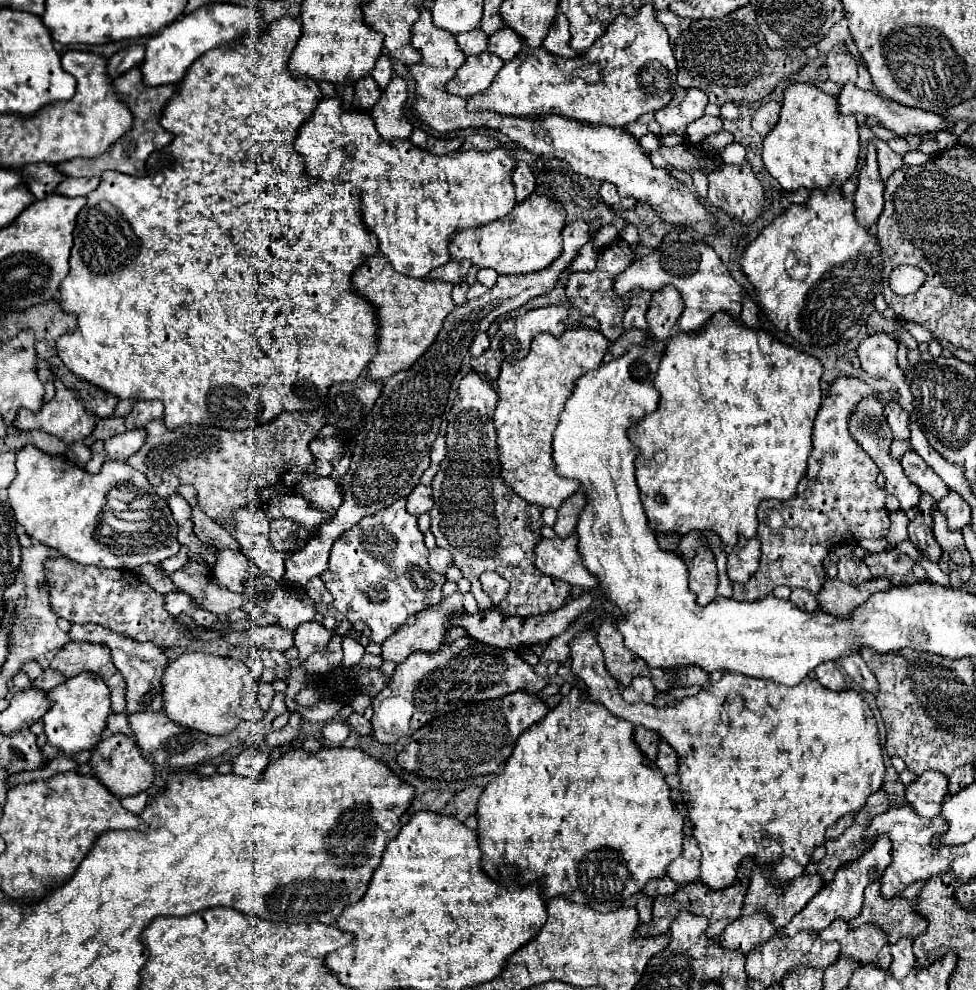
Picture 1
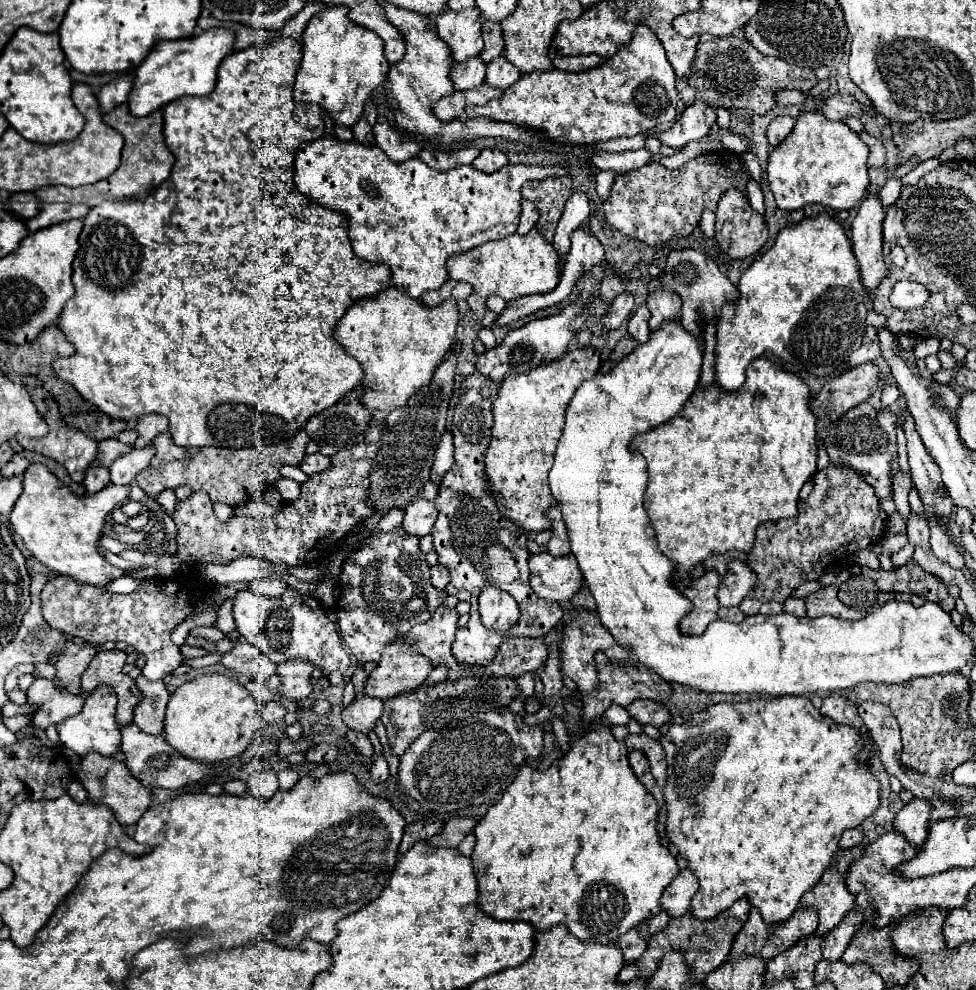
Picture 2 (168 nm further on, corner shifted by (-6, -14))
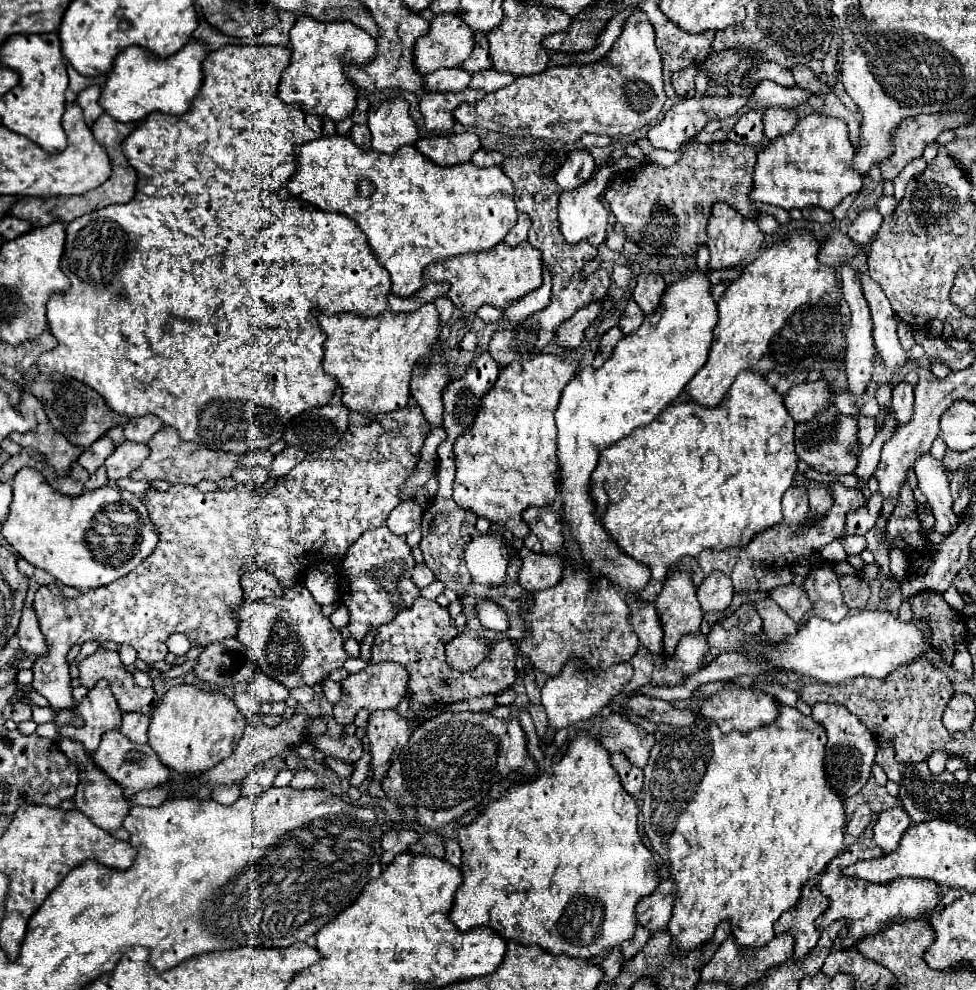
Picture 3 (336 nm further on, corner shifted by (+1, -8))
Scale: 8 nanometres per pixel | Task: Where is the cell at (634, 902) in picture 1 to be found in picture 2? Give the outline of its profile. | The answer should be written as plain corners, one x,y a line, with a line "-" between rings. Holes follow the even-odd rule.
632,928
632,930
628,930
628,934
618,938
618,946
624,952
624,960
626,962
634,962
634,960
638,960
644,954
646,940
640,936
638,928

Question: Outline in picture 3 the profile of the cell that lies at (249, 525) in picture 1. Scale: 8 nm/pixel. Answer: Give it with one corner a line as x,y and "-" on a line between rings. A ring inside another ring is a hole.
265,570
247,572
241,578
241,586
247,600
261,600
267,596
275,596
275,592
279,590
279,582
271,574
265,574

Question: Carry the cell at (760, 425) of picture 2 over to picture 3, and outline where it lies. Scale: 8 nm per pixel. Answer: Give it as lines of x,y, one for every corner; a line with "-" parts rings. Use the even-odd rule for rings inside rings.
747,370
735,378
735,382
731,384
731,390
725,394
725,398
719,406
705,408
705,406
699,406
693,402
673,404
673,406
665,408
649,426
637,428
629,438
623,438
621,442
617,442
601,452
599,464
597,464
595,472
591,474
591,500
595,504
597,520
601,522
601,526
605,526
605,530
615,540
619,550
625,552
629,558
649,566
651,578
649,578
647,586
639,592
639,598
643,602
653,602
657,598
657,594
661,592
667,568
671,564
679,562
683,556
697,558
703,550
725,550
731,546
743,548
755,538
755,534
781,522
781,518
783,518
781,516
781,496
793,484
793,478
797,472
797,454
793,454
793,428
795,428
795,422
793,422
793,418
789,418
785,404
781,402
781,396
775,392
775,388
771,388
765,378

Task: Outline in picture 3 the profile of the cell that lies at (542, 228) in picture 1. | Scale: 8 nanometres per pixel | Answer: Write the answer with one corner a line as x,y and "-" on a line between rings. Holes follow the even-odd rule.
501,242
489,252
461,254
457,258
447,258
445,262
427,266
423,270
423,278
429,282
447,282
449,292
445,298
449,298
463,316
469,316
475,314
483,304
505,308
509,302
537,290
543,282
541,270
541,252
529,246
529,242
521,242
517,248

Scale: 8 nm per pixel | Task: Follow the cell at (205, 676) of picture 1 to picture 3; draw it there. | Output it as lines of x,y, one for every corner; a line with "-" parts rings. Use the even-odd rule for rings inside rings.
181,684
171,688
151,714
147,742
167,768
179,774
199,774
227,758
237,748
243,730
245,718
233,700
219,692
201,692
195,686

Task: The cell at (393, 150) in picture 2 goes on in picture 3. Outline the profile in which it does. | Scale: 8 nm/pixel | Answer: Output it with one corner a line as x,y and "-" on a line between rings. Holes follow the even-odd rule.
391,98
368,110
367,126
371,130
371,146
375,152
393,154
401,146
419,140
415,122
409,114
409,104
403,98

